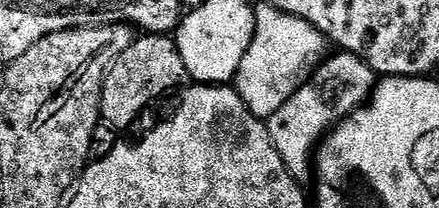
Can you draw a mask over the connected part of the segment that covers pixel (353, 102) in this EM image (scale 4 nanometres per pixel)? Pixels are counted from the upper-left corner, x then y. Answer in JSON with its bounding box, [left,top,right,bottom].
[266,53,378,185]

